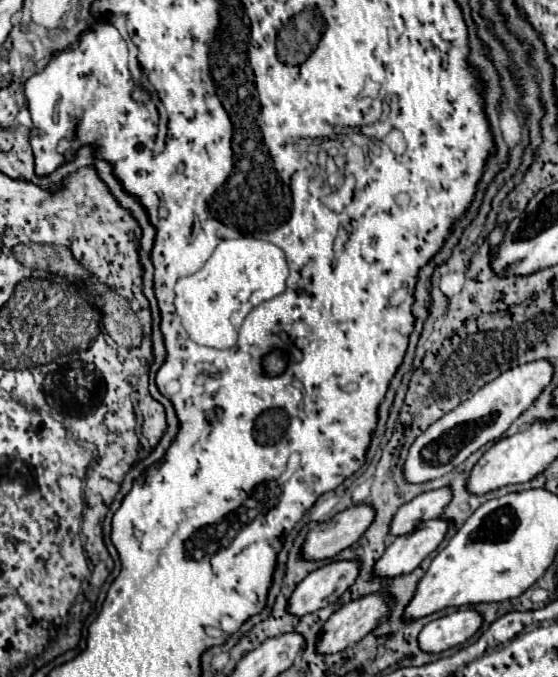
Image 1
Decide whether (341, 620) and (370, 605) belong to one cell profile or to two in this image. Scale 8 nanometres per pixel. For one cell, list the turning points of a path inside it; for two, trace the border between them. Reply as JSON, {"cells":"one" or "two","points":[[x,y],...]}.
{"cells":"one","points":[[357,613]]}

